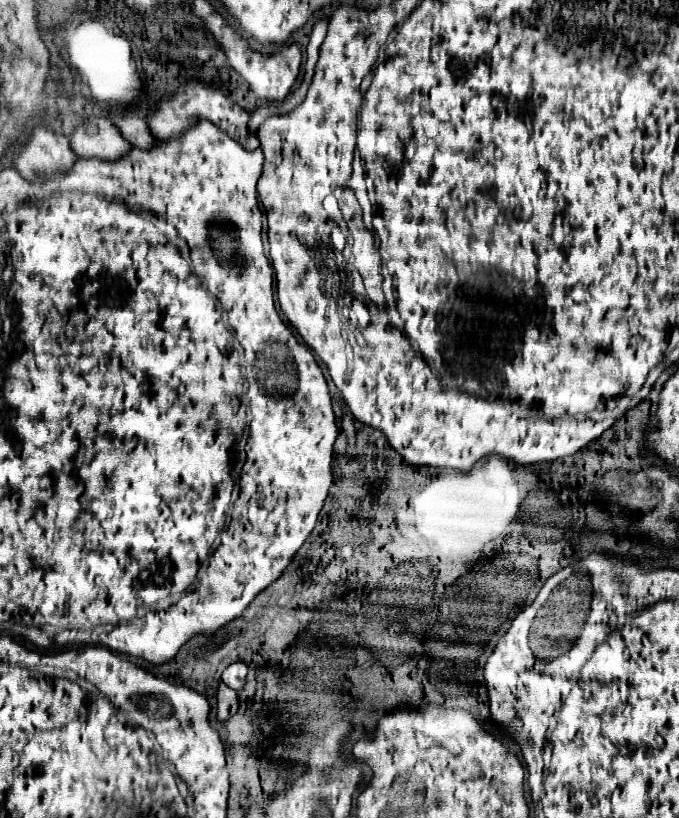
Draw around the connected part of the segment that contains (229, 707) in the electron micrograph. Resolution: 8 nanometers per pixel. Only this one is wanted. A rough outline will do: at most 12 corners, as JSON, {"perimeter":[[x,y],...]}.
{"perimeter":[[218,687],[218,719],[228,721],[238,713],[238,693]]}

